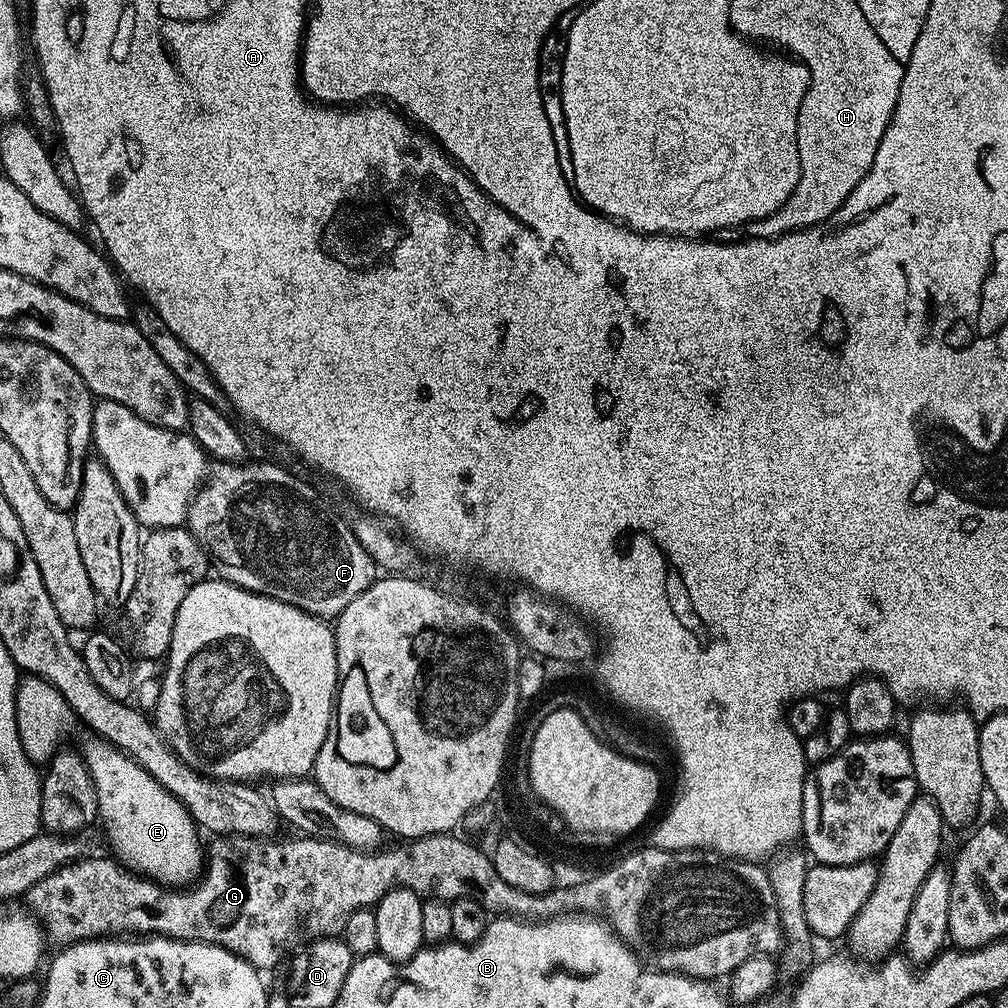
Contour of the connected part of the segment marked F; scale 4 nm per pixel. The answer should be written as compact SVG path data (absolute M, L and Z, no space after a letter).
M241 462L239 464L221 463L219 466L211 469L210 475L199 495L192 501L192 506L188 510L187 527L196 536L204 546L205 552L213 561L220 563L219 575L232 584L240 588L245 588L251 592L261 592L264 596L269 596L275 600L281 600L287 604L298 606L304 612L311 613L312 616L321 618L336 618L354 598L358 598L364 590L378 579L378 565L374 558L361 546L358 538L354 538L354 530L340 515L335 507L331 508L326 501L320 497L320 492L312 484L307 484L304 480L299 480L292 472L287 472L280 464L248 464Z

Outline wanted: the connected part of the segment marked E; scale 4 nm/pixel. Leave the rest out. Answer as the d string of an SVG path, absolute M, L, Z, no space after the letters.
M92 738L82 755L96 783L99 819L108 827L115 859L163 883L191 885L206 867L206 848L200 845L202 832L187 806L163 788L136 757L103 738Z

